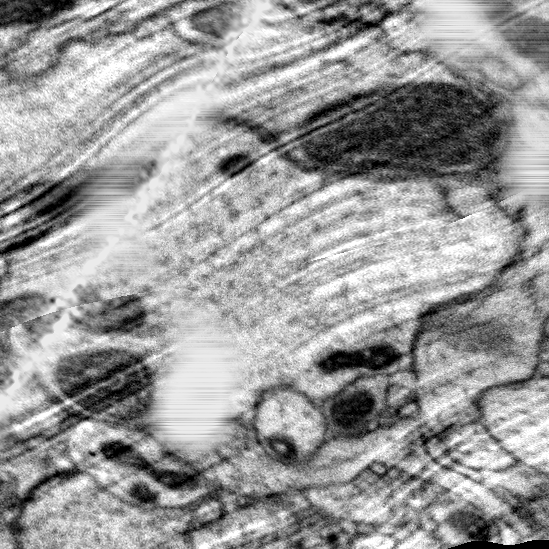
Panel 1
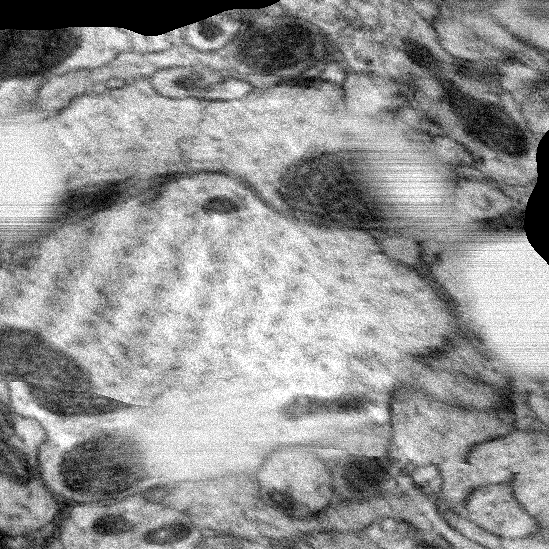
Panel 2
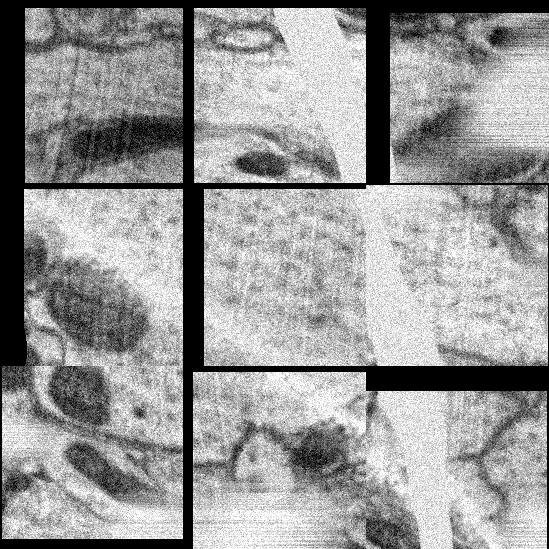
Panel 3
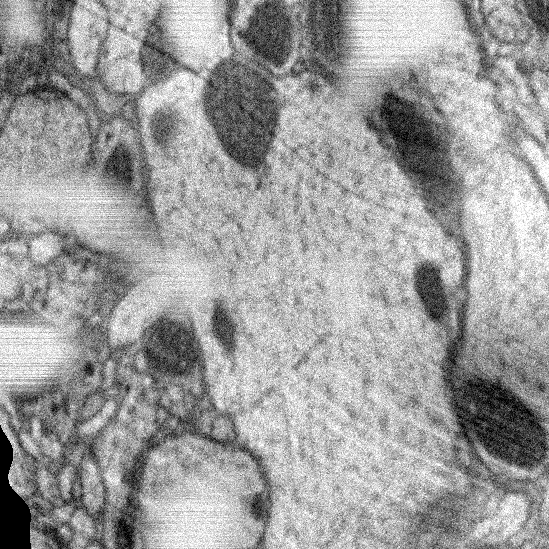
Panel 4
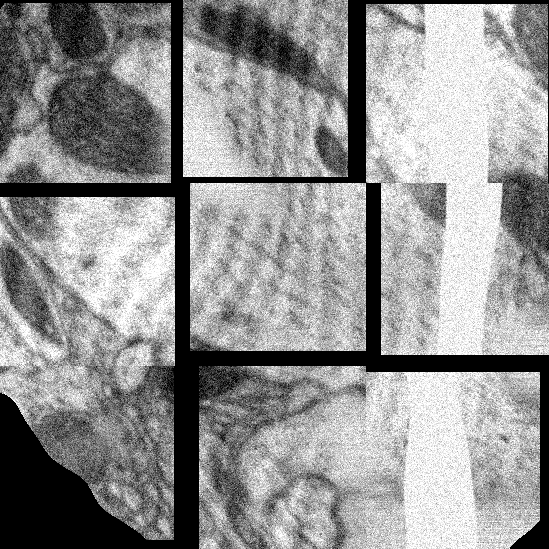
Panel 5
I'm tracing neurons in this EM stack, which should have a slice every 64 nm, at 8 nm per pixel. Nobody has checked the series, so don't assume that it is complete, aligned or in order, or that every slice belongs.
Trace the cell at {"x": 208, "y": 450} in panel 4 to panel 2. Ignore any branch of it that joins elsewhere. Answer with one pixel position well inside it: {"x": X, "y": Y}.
{"x": 432, "y": 437}

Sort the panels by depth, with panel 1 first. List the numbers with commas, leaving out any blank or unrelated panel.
1, 2, 3, 5, 4

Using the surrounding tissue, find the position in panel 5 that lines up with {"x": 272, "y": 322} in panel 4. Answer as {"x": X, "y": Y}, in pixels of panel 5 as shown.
{"x": 284, "y": 279}

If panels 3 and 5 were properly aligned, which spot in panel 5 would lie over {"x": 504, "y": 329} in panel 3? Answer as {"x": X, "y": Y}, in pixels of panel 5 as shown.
{"x": 400, "y": 425}

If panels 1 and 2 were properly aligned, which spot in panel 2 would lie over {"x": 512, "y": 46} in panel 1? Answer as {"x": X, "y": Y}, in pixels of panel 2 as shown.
{"x": 463, "y": 126}

